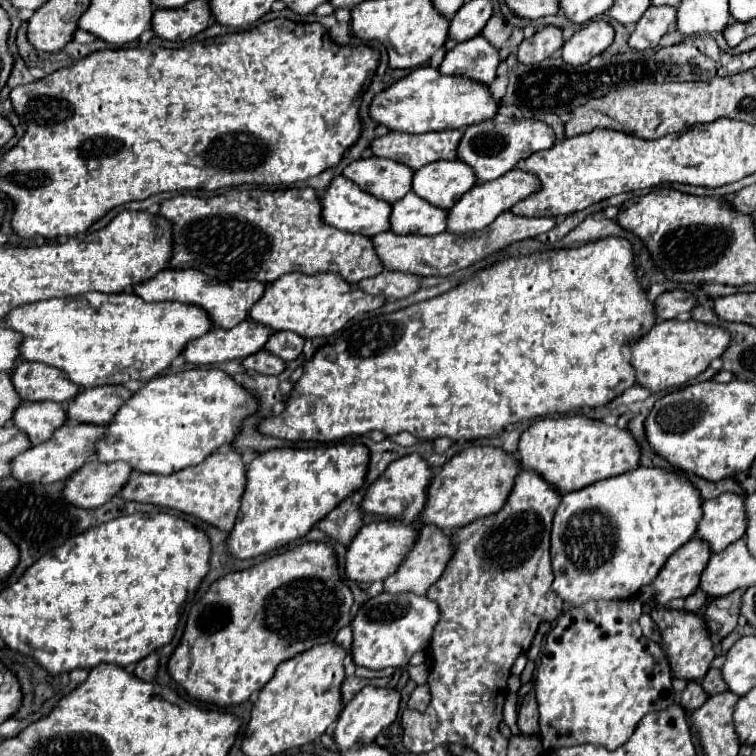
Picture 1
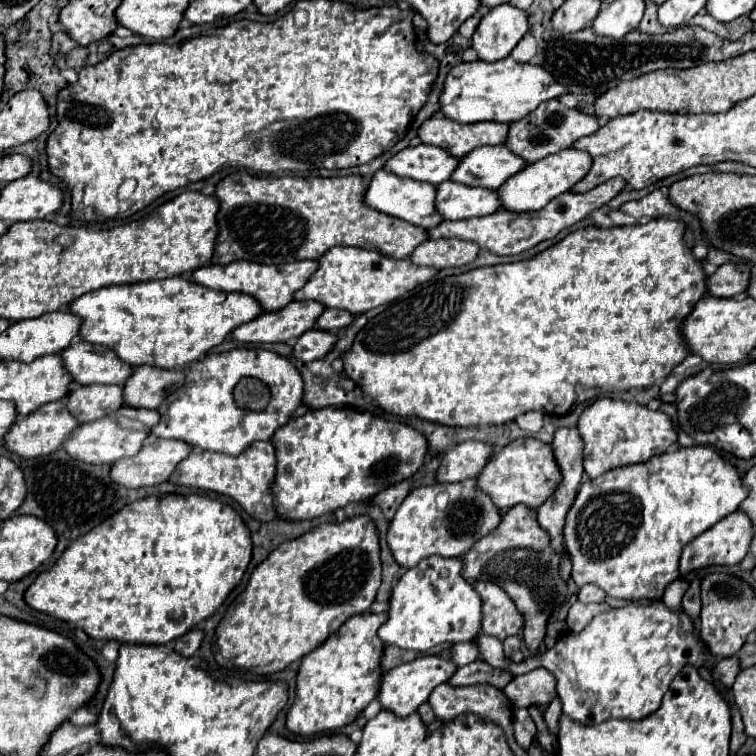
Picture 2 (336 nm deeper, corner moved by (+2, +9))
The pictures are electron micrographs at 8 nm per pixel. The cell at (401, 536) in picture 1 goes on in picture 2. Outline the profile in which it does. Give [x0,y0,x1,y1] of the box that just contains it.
[388,479,500,569]

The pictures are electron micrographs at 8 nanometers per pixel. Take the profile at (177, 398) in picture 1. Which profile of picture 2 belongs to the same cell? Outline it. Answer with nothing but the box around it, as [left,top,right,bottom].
[150,347,302,455]

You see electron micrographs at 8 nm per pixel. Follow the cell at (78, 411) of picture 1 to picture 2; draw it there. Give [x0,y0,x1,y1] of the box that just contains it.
[122,365,184,409]

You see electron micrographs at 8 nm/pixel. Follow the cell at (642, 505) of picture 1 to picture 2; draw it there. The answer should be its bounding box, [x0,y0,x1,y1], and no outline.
[564,445,748,601]

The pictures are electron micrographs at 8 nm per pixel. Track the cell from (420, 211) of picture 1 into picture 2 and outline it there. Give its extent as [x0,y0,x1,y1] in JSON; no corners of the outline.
[436,181,498,219]

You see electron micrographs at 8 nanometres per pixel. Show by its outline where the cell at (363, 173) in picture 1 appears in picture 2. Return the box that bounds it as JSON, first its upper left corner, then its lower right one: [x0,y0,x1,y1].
[384,145,458,185]

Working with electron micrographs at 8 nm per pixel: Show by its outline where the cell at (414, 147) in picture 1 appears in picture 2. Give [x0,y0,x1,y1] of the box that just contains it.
[418,115,508,159]

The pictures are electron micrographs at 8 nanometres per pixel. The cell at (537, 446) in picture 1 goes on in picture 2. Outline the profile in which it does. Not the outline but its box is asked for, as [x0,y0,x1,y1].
[578,401,676,477]

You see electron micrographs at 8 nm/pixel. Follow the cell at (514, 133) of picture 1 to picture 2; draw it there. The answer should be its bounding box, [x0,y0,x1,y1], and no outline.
[506,101,600,163]

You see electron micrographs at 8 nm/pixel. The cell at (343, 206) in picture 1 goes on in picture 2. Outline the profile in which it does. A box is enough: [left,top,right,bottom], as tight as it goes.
[364,169,442,227]

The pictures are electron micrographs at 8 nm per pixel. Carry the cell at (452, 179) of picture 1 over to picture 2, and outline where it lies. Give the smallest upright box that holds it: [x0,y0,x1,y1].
[450,145,526,191]

